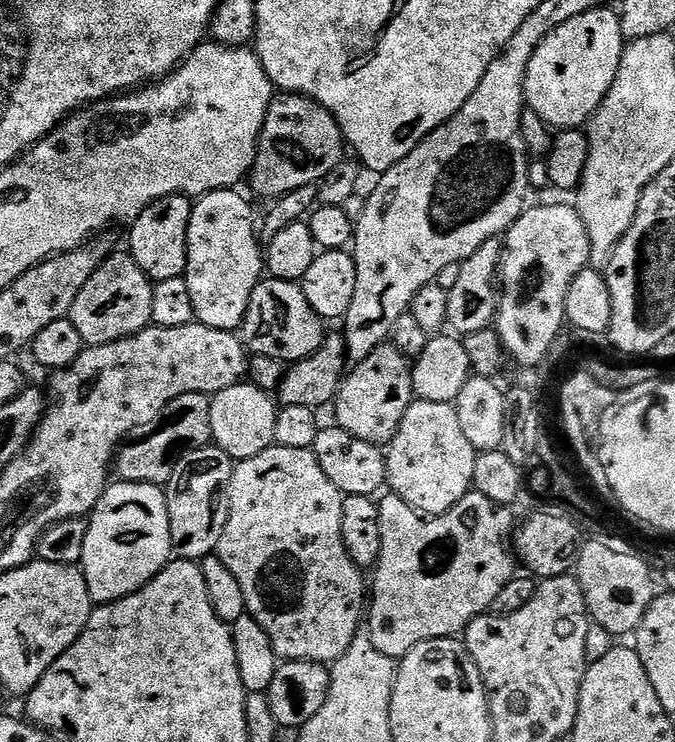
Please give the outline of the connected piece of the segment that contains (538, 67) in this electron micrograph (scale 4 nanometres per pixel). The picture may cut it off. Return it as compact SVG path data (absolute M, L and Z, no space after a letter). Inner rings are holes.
M606 7L595 8L586 14L578 14L578 18L570 18L570 22L562 22L562 26L558 26L558 30L551 32L542 42L542 46L534 50L534 58L530 58L524 83L524 98L527 107L536 111L553 129L583 129L606 98L608 91L614 86L614 78L622 62L626 39L620 25L620 17L612 11L611 7Z

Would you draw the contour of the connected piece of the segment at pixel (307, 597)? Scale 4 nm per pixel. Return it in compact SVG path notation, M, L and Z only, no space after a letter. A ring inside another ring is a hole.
M276 444L271 448L262 450L262 454L254 454L254 458L246 458L239 461L232 469L230 478L230 490L228 491L228 517L226 518L226 530L222 530L222 538L218 542L215 555L238 578L238 586L242 586L242 594L246 598L248 607L247 615L253 616L270 634L270 642L274 646L277 656L281 661L301 660L302 662L318 662L325 666L331 666L346 650L350 650L350 642L356 640L356 633L361 631L362 621L366 616L366 576L360 567L350 558L346 550L346 542L342 542L342 502L344 493L326 478L326 470L318 462L316 453L312 449L290 450L286 446Z

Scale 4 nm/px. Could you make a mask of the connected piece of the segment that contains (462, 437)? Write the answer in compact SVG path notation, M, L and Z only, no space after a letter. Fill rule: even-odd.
M413 399L386 448L387 487L391 495L401 496L417 512L427 517L440 516L473 491L477 455L476 448L470 446L470 438L462 431L462 422L458 422L455 404Z

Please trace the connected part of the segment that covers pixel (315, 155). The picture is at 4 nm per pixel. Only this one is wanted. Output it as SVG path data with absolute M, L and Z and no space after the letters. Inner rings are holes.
M296 92L273 95L272 105L268 107L260 131L260 141L256 147L256 164L250 173L252 192L268 200L267 202L275 202L279 196L298 190L298 186L319 185L320 180L326 178L326 174L330 174L330 170L334 170L334 166L338 166L345 156L346 145L342 130L335 118L317 100L312 100L309 96L300 96Z

